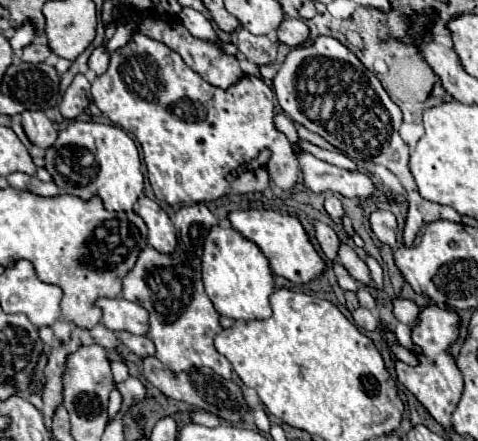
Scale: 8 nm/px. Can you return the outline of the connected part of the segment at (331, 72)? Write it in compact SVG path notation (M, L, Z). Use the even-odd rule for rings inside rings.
M317 37L303 47L295 47L273 79L273 89L281 109L295 123L325 137L333 147L337 147L339 139L339 147L347 157L355 161L371 159L373 163L387 167L399 177L401 185L407 189L409 203L409 213L403 229L405 247L413 245L415 235L425 223L437 219L455 223L461 221L461 215L455 209L441 203L431 203L419 195L415 179L409 171L409 147L397 131L401 125L401 109L391 101L379 79L371 75L371 71L359 63L357 55L343 47L343 43L339 43L335 37Z

